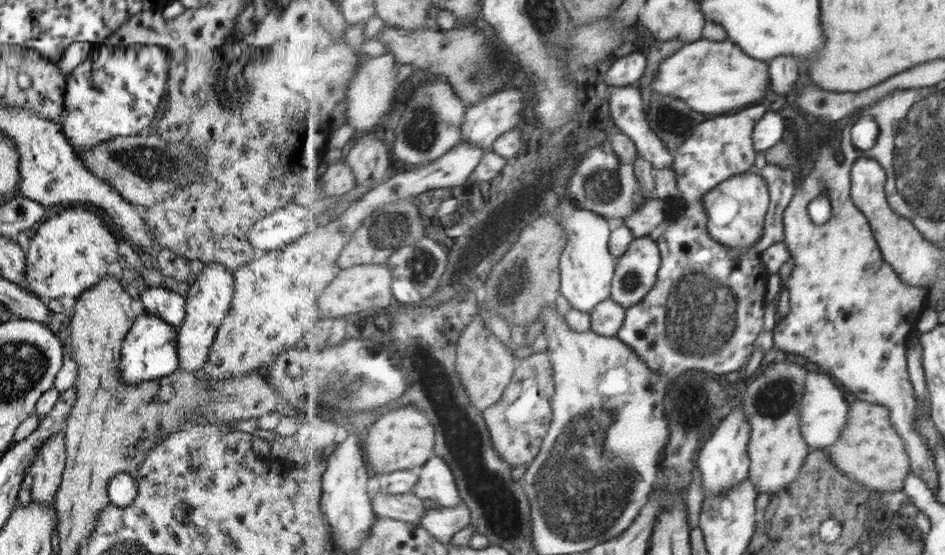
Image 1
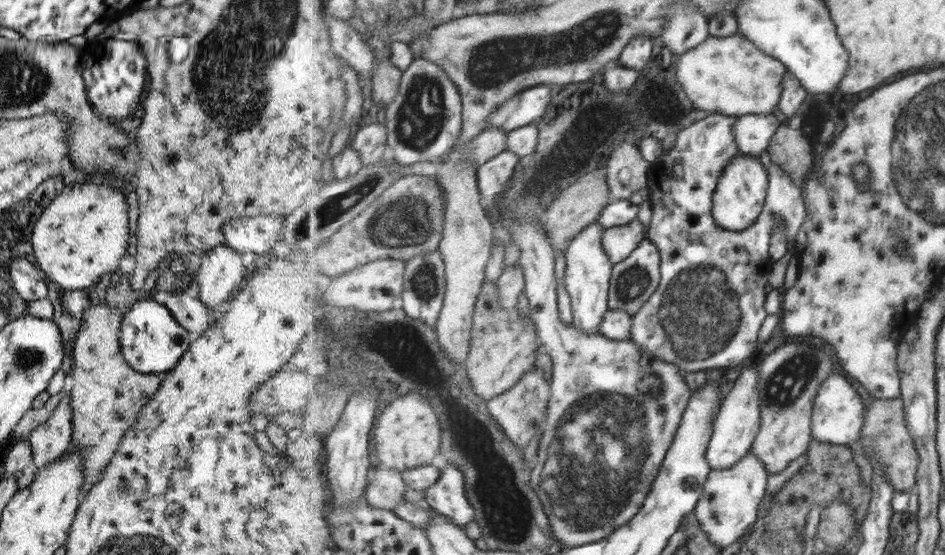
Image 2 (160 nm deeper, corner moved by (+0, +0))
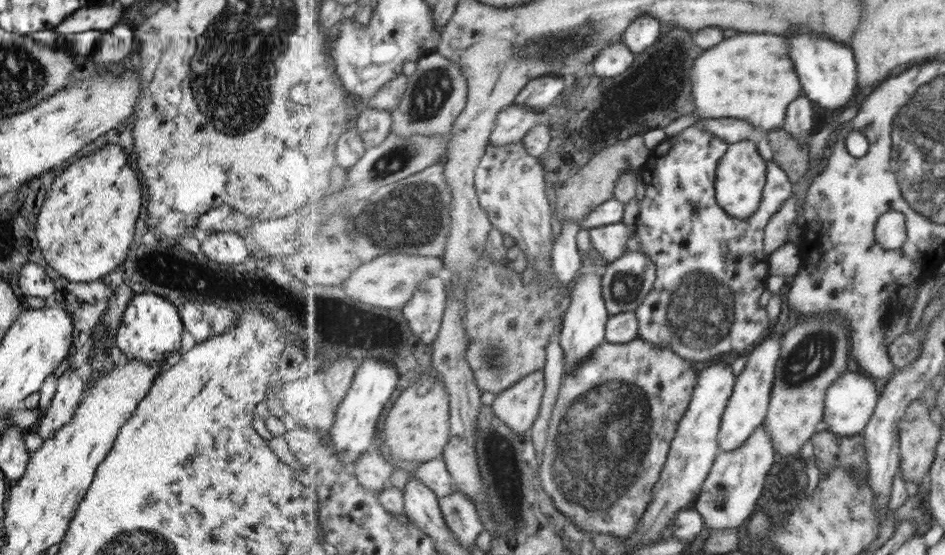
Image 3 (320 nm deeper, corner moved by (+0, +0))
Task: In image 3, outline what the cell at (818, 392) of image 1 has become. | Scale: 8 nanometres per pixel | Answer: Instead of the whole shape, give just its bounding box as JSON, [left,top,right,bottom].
[823,371,879,436]

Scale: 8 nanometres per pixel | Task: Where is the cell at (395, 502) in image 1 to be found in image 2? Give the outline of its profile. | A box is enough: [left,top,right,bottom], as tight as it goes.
[365,465,407,512]

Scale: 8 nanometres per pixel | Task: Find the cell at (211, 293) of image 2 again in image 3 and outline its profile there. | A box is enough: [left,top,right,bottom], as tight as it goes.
[200,231,250,265]

